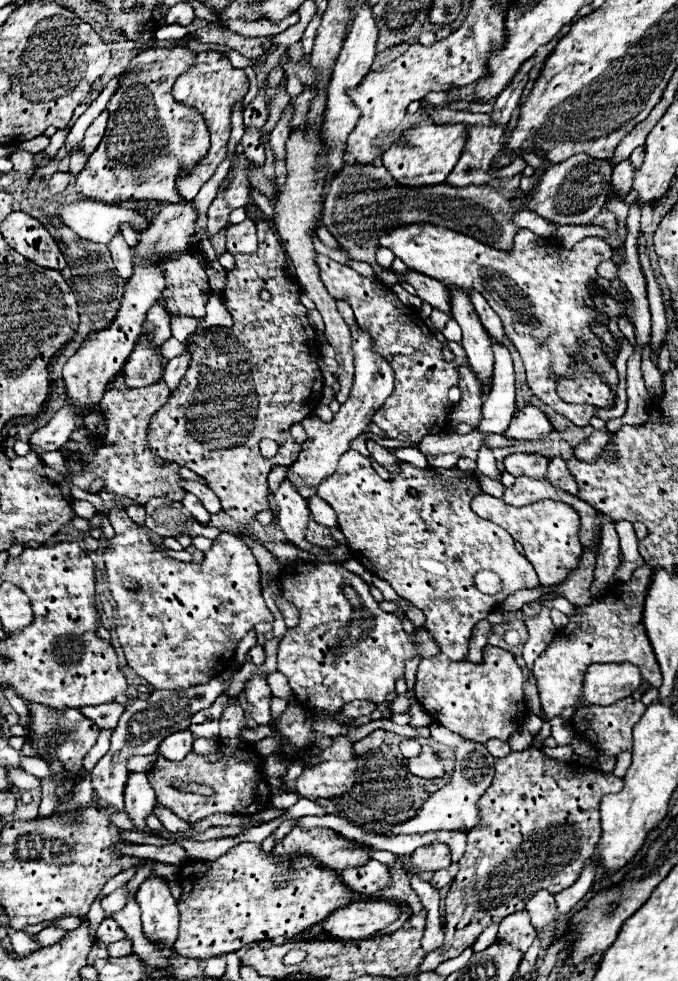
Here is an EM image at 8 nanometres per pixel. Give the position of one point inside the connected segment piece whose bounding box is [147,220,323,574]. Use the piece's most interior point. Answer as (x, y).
(251, 381)

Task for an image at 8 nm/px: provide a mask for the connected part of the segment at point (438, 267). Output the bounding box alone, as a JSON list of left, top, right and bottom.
[379,224,617,426]

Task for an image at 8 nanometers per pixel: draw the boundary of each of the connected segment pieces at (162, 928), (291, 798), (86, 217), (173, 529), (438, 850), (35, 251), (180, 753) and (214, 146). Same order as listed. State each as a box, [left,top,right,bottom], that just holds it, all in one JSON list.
[[137,878,179,946],[273,793,300,810],[59,202,149,244],[145,498,201,536],[411,844,451,872],[1,212,65,270],[157,730,193,760],[173,52,249,200]]

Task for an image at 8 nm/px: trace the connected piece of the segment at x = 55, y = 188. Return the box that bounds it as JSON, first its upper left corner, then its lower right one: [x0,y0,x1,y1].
[49,172,69,194]

